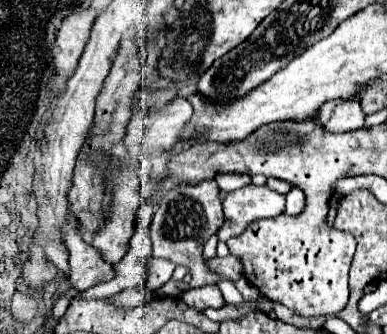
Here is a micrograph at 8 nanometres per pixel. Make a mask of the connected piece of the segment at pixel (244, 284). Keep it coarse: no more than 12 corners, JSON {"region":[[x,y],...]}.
{"region":[[244,276],[234,284],[246,300],[260,294]]}

